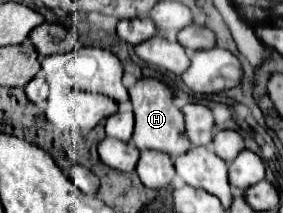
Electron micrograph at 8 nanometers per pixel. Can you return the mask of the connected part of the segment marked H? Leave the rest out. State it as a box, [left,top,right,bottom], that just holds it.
[130,79,192,159]

